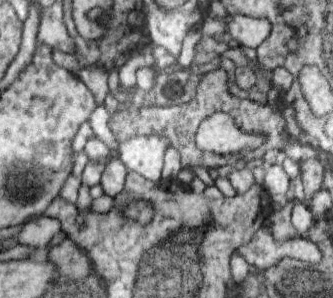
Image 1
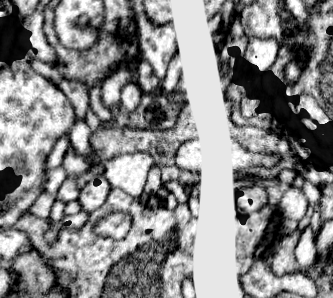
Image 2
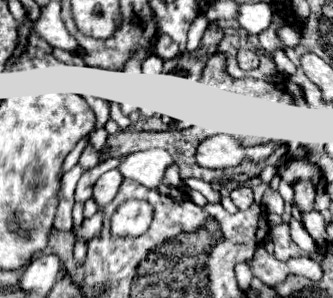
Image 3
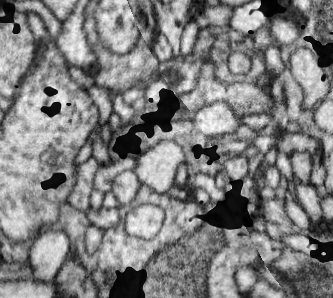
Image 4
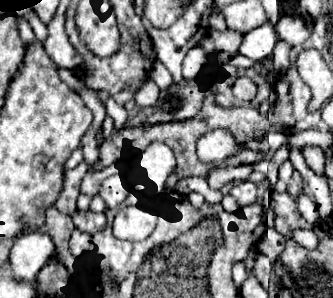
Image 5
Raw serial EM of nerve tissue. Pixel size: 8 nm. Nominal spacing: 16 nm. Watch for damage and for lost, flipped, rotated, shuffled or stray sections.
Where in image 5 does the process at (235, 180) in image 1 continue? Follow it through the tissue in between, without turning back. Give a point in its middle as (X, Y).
(244, 193)

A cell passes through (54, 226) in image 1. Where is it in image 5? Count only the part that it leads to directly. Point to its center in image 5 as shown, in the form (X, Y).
(32, 250)

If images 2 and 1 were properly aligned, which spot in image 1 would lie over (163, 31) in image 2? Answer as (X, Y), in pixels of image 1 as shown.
(173, 17)

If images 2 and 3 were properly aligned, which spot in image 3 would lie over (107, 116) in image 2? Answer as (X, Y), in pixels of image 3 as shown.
(126, 122)

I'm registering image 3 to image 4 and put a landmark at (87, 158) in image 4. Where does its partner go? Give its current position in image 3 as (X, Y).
(72, 165)

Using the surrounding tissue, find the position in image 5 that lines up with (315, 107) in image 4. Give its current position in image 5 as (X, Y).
(323, 107)

